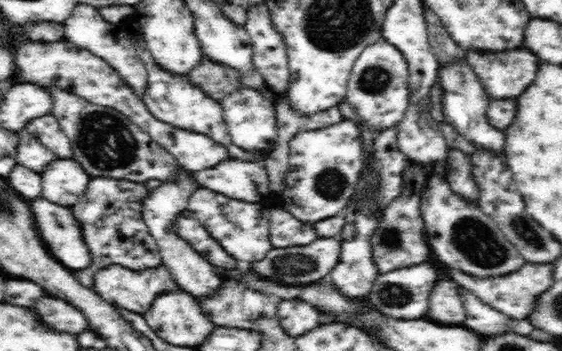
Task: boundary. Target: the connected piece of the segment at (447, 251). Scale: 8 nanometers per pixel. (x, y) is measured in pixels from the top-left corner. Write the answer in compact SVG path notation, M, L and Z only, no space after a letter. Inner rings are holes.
M433 175L426 182L421 192L420 209L433 259L438 259L438 263L446 268L460 270L472 277L491 278L512 273L527 262L478 204L461 199L439 175Z

